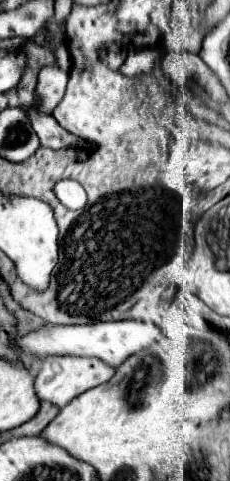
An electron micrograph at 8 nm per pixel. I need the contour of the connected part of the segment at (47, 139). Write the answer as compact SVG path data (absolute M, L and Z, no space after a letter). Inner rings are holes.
M31 110L31 124L33 124L33 130L37 132L37 136L41 140L41 146L47 146L47 148L53 148L53 150L93 148L95 146L93 142L67 132L63 126L59 126L59 122L53 116L35 114Z

